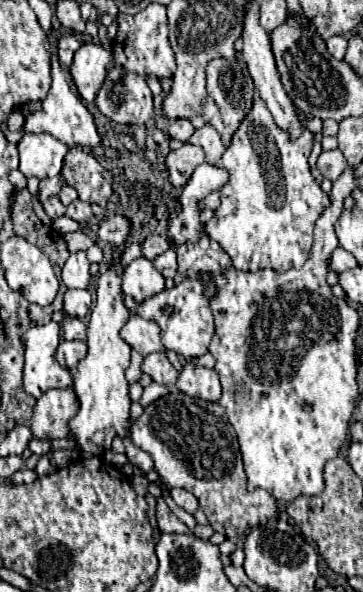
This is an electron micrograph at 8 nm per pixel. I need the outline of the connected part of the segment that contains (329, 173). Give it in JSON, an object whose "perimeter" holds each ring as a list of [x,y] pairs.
{"perimeter":[[[334,149],[334,151],[322,151],[320,157],[318,157],[316,167],[318,167],[318,171],[320,171],[326,179],[336,181],[338,175],[346,169],[346,159],[344,159],[344,155],[342,155],[338,149]]]}

